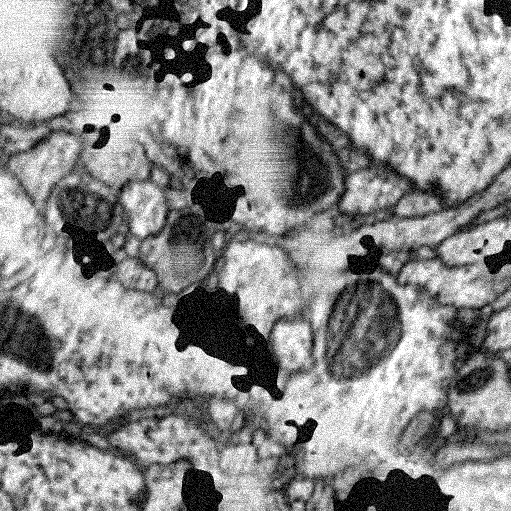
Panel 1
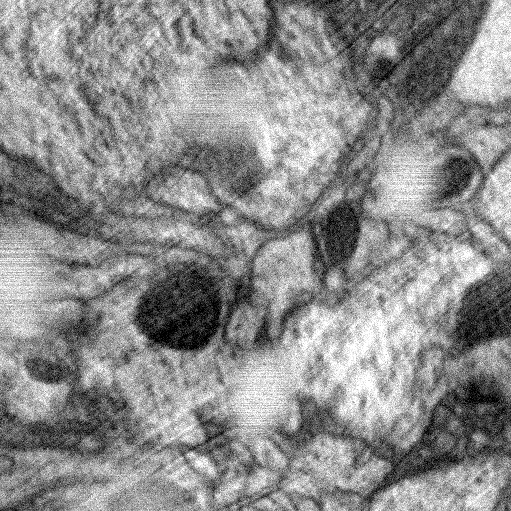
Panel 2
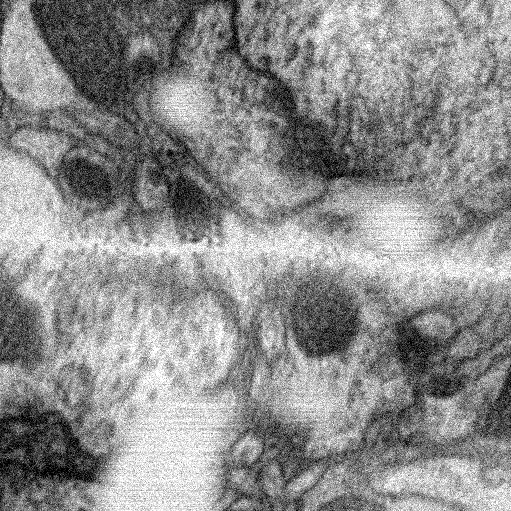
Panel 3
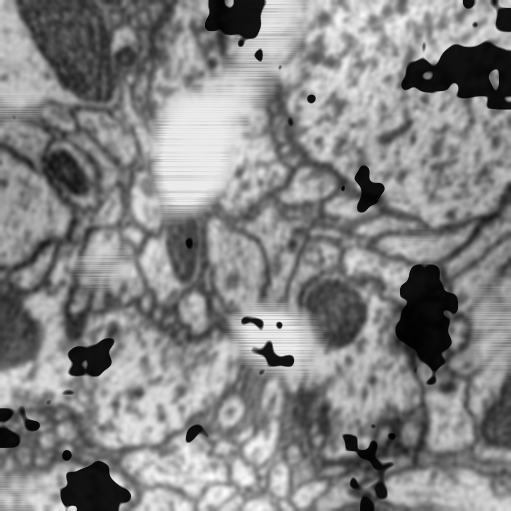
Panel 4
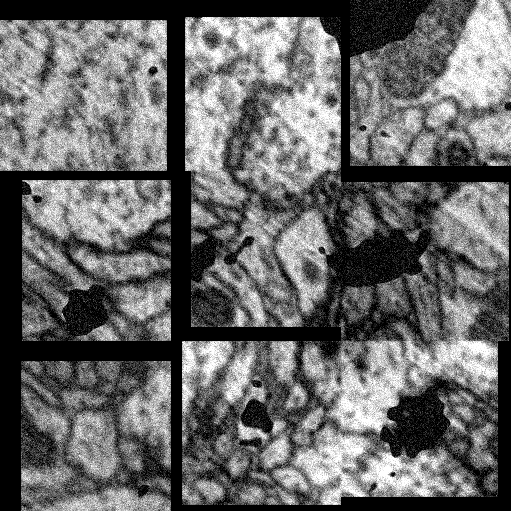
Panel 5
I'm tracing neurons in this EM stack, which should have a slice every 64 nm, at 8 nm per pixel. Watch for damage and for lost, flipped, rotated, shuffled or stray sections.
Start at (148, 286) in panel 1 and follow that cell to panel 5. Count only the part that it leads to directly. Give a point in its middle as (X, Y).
(391, 294)

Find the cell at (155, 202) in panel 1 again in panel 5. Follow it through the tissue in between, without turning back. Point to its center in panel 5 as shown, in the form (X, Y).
(360, 225)

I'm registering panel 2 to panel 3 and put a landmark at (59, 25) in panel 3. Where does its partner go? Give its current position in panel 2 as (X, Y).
(461, 23)

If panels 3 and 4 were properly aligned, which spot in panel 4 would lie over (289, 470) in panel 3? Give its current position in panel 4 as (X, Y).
(300, 474)

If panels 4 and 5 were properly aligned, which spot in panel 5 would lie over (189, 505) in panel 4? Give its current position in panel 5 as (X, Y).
(321, 490)

